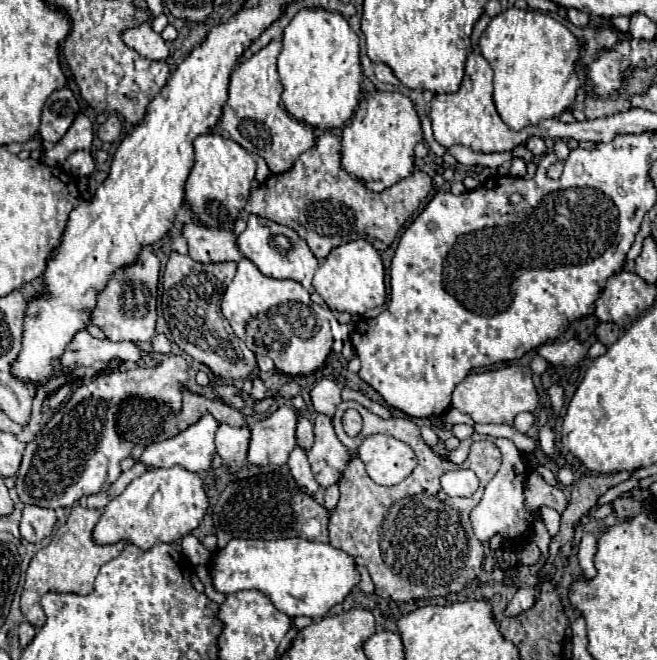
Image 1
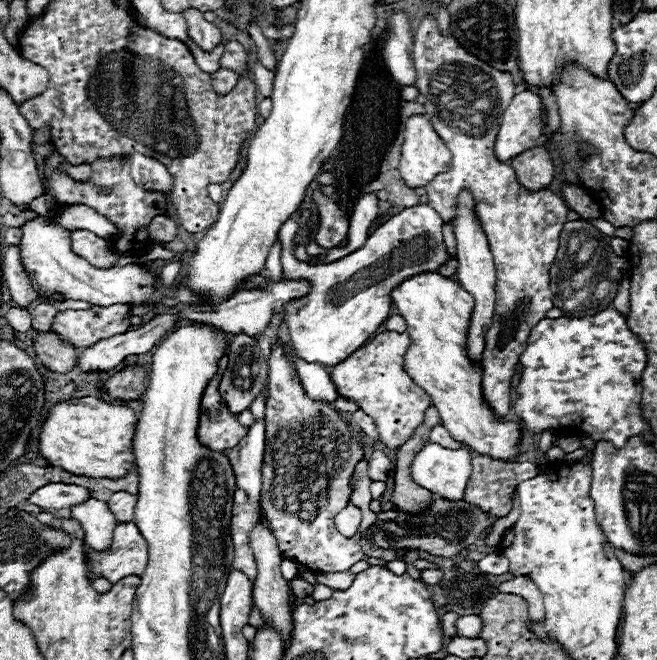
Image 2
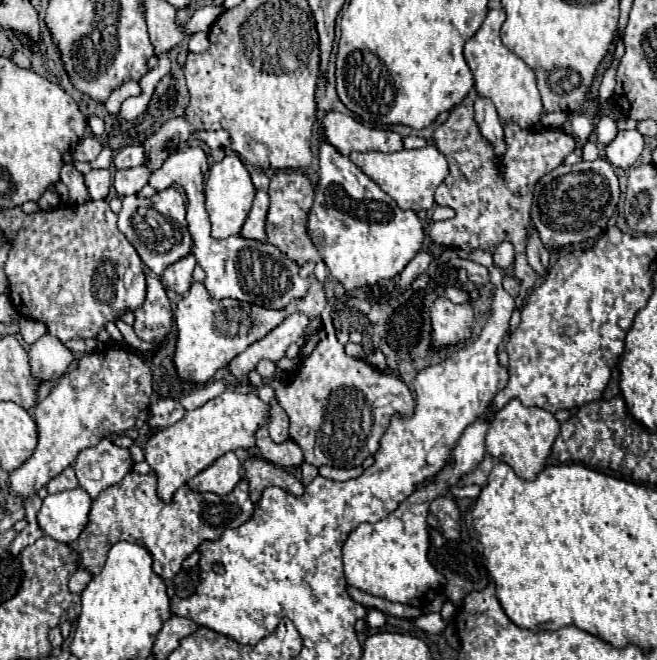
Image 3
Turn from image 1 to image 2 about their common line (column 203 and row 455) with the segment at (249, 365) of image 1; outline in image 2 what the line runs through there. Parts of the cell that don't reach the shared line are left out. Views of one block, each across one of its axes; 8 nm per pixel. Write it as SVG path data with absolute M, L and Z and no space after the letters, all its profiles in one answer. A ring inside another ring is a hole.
M272 344L272 352L270 352L270 358L268 358L268 398L266 398L266 416L264 416L264 422L266 422L266 434L264 434L266 436L266 446L264 446L264 462L262 462L262 502L266 506L266 514L270 516L270 524L274 526L274 536L276 536L276 542L278 542L278 548L280 548L282 556L288 558L288 560L292 560L292 562L300 562L300 564L308 566L314 572L342 572L342 570L350 568L364 554L362 554L360 544L354 542L354 538L346 538L346 536L342 536L336 530L334 518L336 518L336 514L350 500L350 476L354 472L354 466L364 458L364 450L362 450L360 442L352 438L348 426L344 424L344 420L340 418L340 414L334 410L334 406L330 406L330 404L318 404L318 402L310 400L310 396L306 396L306 390L302 388L302 384L298 380L294 362L290 358L286 358L286 352L284 352L284 346L282 344Z

